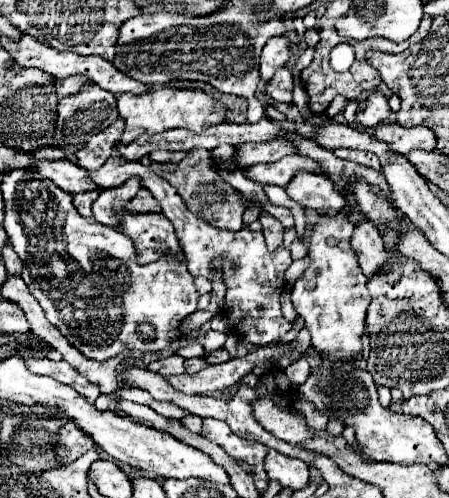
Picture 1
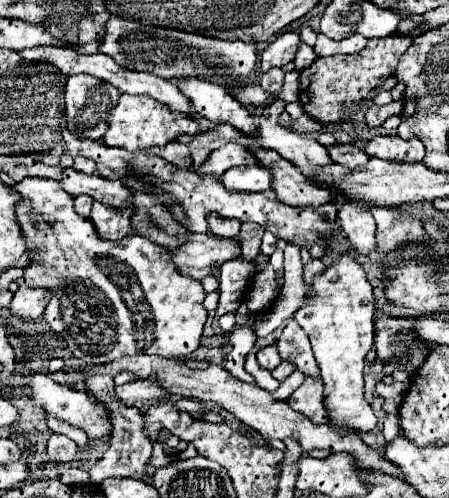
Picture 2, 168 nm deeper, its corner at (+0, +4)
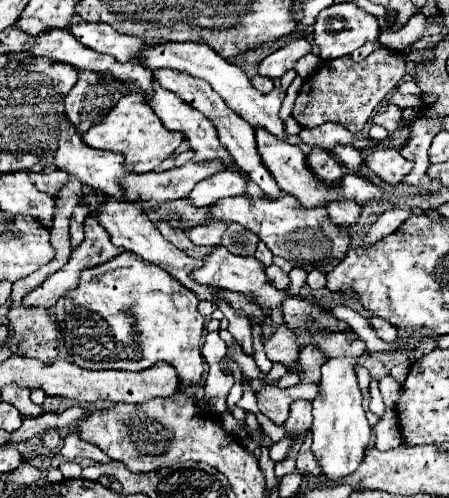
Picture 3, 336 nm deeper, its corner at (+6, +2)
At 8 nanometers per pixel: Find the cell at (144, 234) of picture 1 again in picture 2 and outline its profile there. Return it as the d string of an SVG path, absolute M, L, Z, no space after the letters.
M190 234L188 242L170 252L178 272L194 280L202 280L212 274L214 266L222 266L228 260L240 258L240 246L232 238L218 238L210 234Z

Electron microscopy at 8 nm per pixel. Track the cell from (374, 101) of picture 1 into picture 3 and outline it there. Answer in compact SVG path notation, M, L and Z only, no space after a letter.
M382 106L376 110L374 118L372 118L372 124L378 124L378 126L384 126L388 132L394 132L398 130L398 122L402 120L402 108L398 106Z

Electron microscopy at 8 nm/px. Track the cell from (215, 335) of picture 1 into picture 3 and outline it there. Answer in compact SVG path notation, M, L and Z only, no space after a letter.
M264 384L256 392L256 398L258 398L258 408L264 416L268 416L274 424L284 424L284 420L288 418L288 406L294 400L298 398L314 400L316 394L318 394L316 384L296 384L290 388L278 388L278 386Z

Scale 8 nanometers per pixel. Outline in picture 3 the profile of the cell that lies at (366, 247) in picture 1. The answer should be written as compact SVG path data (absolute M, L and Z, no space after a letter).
M332 202L326 206L328 210L328 216L330 220L336 224L336 226L344 226L344 228L350 228L354 224L358 224L360 220L360 206L356 202Z

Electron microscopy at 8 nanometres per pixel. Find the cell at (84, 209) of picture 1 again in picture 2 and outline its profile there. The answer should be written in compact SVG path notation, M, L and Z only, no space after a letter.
M78 196L78 198L74 198L74 210L76 210L80 216L88 218L88 216L90 216L90 206L92 206L92 202L94 202L94 200L90 200L90 196Z

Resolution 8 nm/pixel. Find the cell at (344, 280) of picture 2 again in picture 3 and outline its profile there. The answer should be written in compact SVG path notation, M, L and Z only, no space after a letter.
M308 330L310 344L316 346L324 356L326 362L322 366L322 380L320 380L320 394L312 402L314 406L314 424L312 424L312 452L316 454L322 474L330 480L338 480L346 474L358 470L364 450L370 444L370 424L366 420L362 408L362 392L356 382L356 364L358 358L366 354L366 342L356 336L352 330L344 332L328 332L328 330Z

